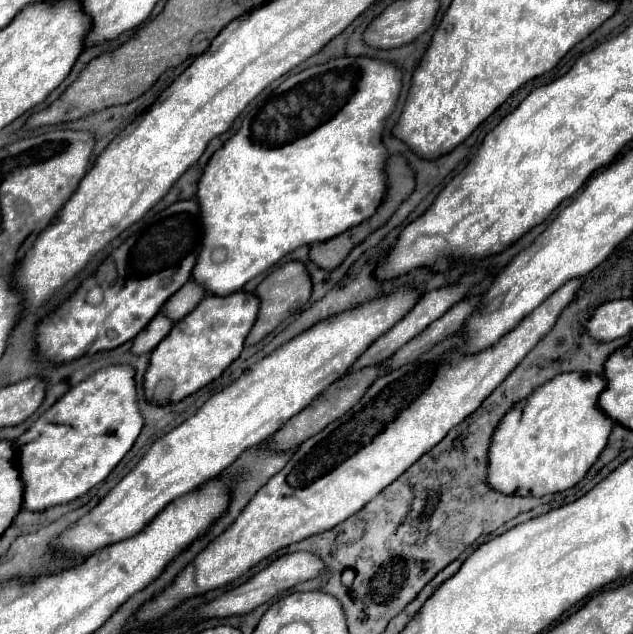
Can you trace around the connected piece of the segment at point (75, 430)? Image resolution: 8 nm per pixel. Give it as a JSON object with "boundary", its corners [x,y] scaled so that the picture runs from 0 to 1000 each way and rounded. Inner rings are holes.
{"boundary":[[[174,576],[117,607],[25,692],[32,756],[38,765],[35,803],[70,806],[139,778],[209,708],[224,667],[209,579]]]}

